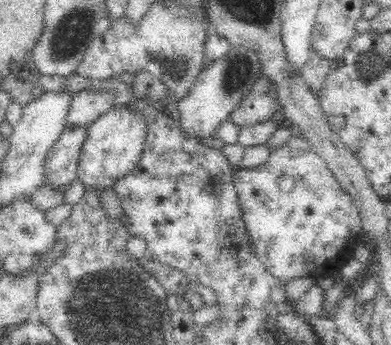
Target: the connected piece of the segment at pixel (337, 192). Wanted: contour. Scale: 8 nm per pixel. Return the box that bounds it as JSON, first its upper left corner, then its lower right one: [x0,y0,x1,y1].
[234,137,364,280]

